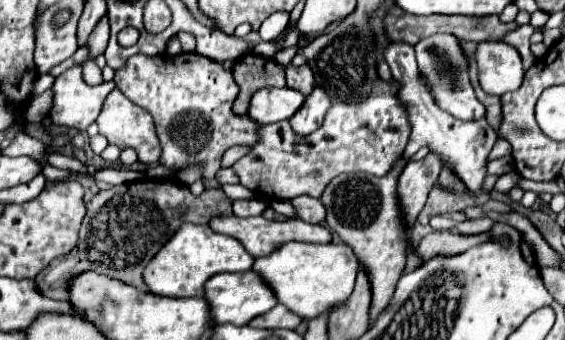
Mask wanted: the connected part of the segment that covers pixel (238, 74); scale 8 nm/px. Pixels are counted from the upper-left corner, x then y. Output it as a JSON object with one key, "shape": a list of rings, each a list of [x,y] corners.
{"shape":[[[259,55],[239,57],[233,67],[233,79],[239,85],[239,95],[233,103],[235,115],[247,115],[251,95],[263,87],[285,87],[285,71],[273,61]]]}

